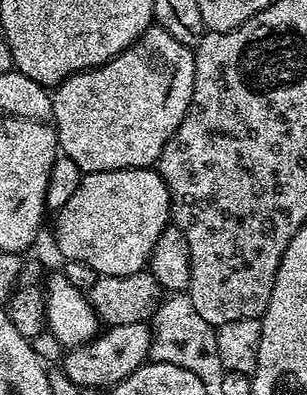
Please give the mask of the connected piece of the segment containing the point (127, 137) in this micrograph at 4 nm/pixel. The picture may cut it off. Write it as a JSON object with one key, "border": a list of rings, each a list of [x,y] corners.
{"border":[[[152,24],[133,42],[124,52],[120,52],[112,60],[108,60],[102,66],[91,70],[85,70],[79,74],[68,76],[63,82],[58,83],[52,90],[52,101],[54,104],[54,127],[58,133],[58,148],[65,157],[76,160],[76,164],[82,169],[83,175],[95,174],[96,172],[108,172],[109,170],[145,170],[153,167],[158,158],[164,152],[164,144],[180,128],[184,116],[190,107],[192,92],[194,91],[194,50],[191,47],[180,44],[173,36],[168,36],[164,28]]]}

